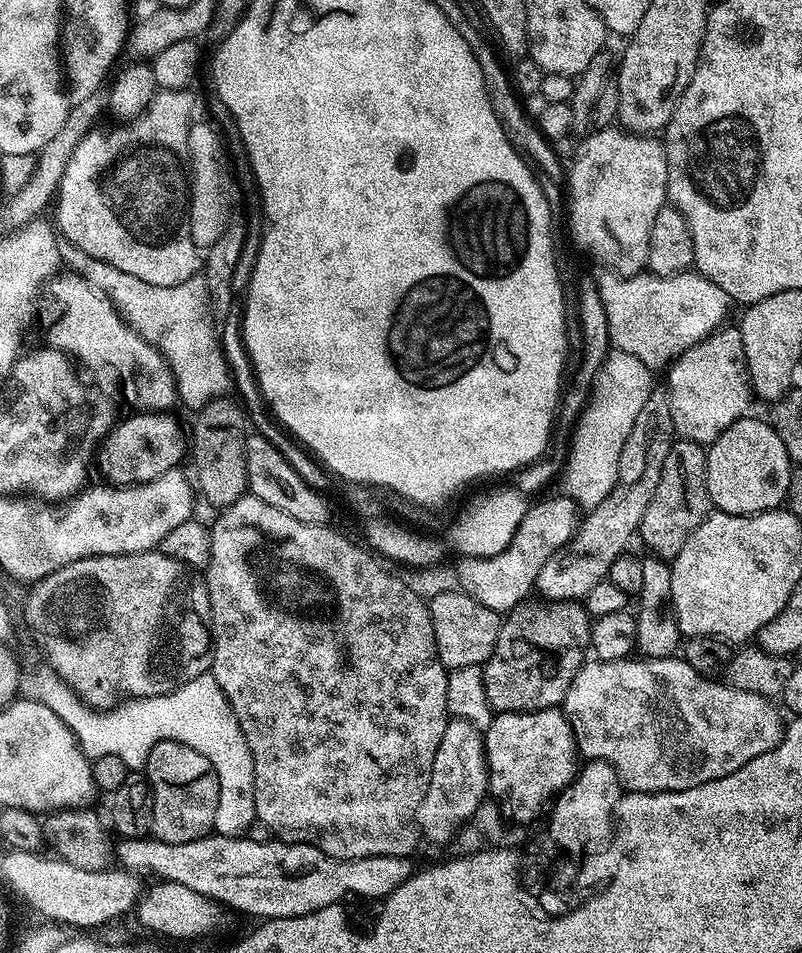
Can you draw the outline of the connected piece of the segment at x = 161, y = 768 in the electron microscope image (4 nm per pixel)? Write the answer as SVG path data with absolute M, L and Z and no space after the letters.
M160 740L150 750L146 765L148 785L152 787L154 818L151 835L162 842L194 842L215 829L218 814L218 778L210 762L198 750L182 742Z

